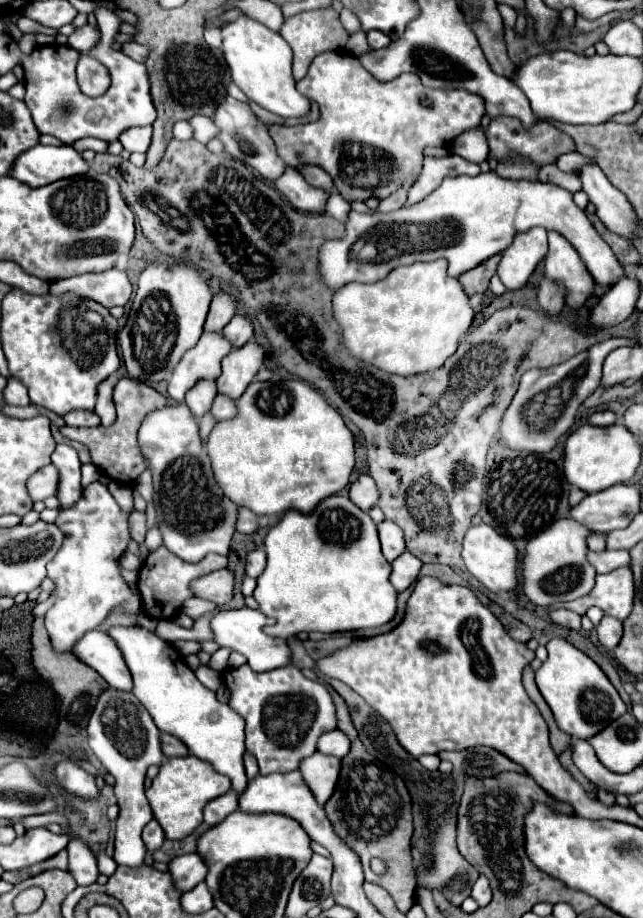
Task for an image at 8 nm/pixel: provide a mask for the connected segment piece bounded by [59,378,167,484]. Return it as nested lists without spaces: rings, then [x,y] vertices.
[[[121,378],[113,390],[113,402],[117,406],[117,422],[109,428],[102,426],[91,428],[75,428],[71,426],[61,426],[59,432],[69,438],[85,444],[91,452],[93,464],[105,472],[109,478],[125,484],[133,484],[135,478],[147,468],[145,460],[141,458],[141,450],[137,446],[137,430],[141,426],[141,420],[149,410],[157,410],[161,406],[167,406],[167,398],[163,398],[157,390],[151,386],[145,386],[143,382],[133,382],[131,378]]]

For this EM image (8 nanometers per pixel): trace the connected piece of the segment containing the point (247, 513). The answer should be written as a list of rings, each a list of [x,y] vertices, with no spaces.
[[[237,508],[237,522],[235,522],[235,530],[241,534],[253,534],[257,530],[257,516],[251,510],[245,508]]]

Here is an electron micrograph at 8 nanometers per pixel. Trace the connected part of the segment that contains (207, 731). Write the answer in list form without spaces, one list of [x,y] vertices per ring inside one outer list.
[[[115,626],[113,630],[109,628],[107,634],[119,646],[133,676],[133,694],[147,708],[155,726],[161,732],[179,738],[189,748],[189,754],[209,762],[215,772],[229,776],[231,788],[241,794],[247,782],[243,768],[245,720],[231,710],[229,704],[219,702],[215,692],[205,690],[205,686],[201,686],[195,674],[187,668],[183,658],[179,658],[177,650],[157,638],[153,632],[139,626]]]

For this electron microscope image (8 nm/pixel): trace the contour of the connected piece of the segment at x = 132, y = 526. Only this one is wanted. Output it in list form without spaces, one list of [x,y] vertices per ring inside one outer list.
[[[131,512],[131,516],[129,516],[129,532],[131,532],[131,538],[133,538],[137,544],[143,544],[145,532],[147,532],[145,514],[141,514],[141,512]]]

